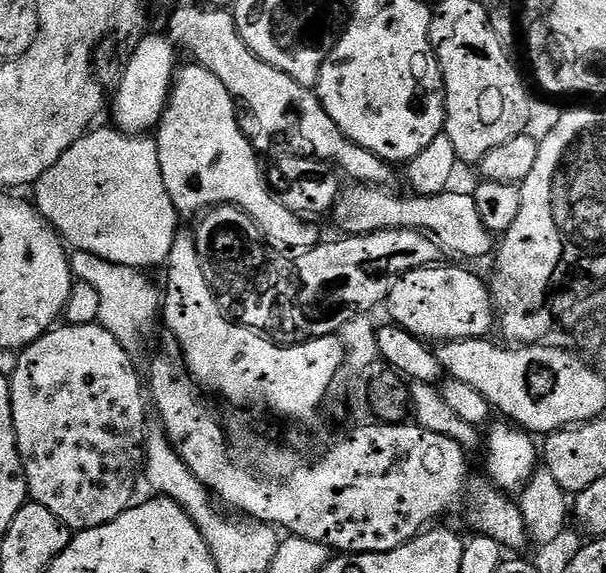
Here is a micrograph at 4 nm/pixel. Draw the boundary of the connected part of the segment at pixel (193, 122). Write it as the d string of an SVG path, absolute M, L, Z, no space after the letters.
M181 66L177 70L172 93L168 96L168 106L164 109L164 116L160 118L158 130L154 135L158 145L158 165L162 165L162 181L166 181L166 193L170 193L170 201L177 212L181 216L192 215L195 211L200 213L205 209L231 205L247 215L257 228L262 229L265 240L280 239L281 248L307 249L316 246L321 242L322 235L312 224L315 222L286 209L286 205L268 188L268 183L264 180L264 171L256 160L256 151L252 148L251 141L240 132L240 123L236 120L238 103L232 98L232 92L228 91L226 85L222 85L222 81L218 81L218 77L214 77L214 73L210 73L205 67L191 66Z

